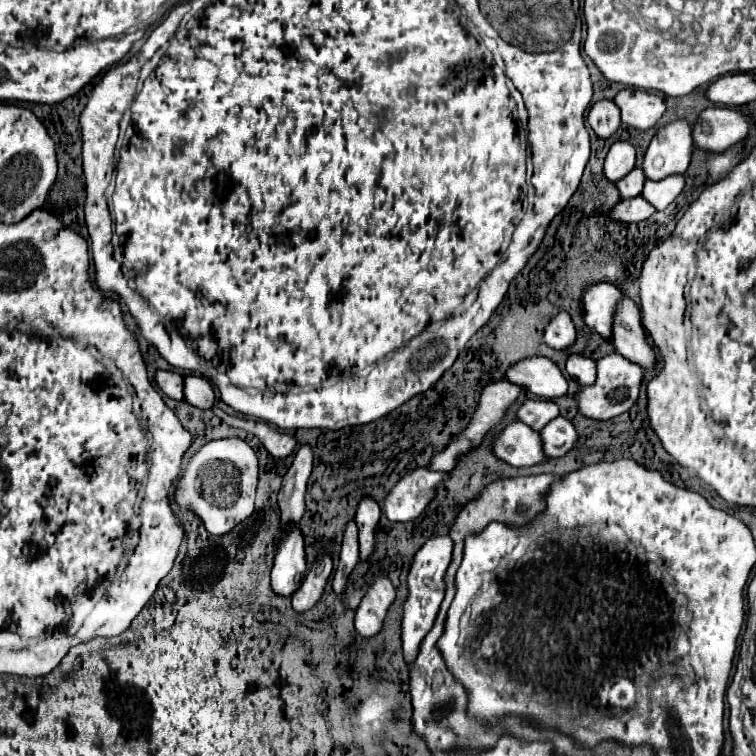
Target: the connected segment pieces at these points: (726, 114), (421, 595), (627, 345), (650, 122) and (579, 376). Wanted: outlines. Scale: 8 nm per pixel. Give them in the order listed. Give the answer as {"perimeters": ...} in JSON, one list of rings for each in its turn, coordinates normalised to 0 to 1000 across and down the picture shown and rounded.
{"perimeters":[[[[939,142],[929,147],[915,181],[921,194],[952,202],[984,187],[995,171],[997,160],[992,149],[963,142]]],[[[571,710],[561,724],[550,731],[545,753],[540,758],[540,792],[534,798],[534,816],[532,816],[532,851],[534,851],[534,872],[540,880],[548,877],[556,861],[556,851],[563,837],[571,832],[577,813],[582,808],[582,798],[587,792],[587,755],[598,742],[598,713],[595,710]]],[[[825,393],[823,401],[817,403],[810,454],[812,454],[812,462],[831,478],[836,478],[852,488],[865,488],[868,464],[857,454],[854,440],[847,430],[844,406],[831,393]]],[[[836,115],[823,118],[812,128],[812,136],[823,147],[823,163],[847,173],[857,173],[860,168],[865,168],[881,147],[881,139],[870,126]]],[[[754,470],[749,478],[749,491],[767,509],[783,509],[788,504],[788,478],[780,478],[770,470]]]]}

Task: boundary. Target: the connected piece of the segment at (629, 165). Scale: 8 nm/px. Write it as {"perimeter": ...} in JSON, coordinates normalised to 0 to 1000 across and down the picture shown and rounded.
{"perimeter":[[[815,187],[802,205],[799,231],[810,242],[815,242],[839,224],[839,216],[841,216],[841,197],[828,187]]]}

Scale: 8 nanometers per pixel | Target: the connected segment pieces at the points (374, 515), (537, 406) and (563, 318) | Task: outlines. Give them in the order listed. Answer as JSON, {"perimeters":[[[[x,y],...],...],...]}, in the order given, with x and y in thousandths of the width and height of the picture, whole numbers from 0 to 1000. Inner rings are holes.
{"perimeters":[[[[481,660],[474,668],[474,679],[471,679],[471,694],[476,702],[476,737],[487,739],[487,734],[492,734],[492,724],[495,724],[495,708],[497,708],[497,697],[503,689],[503,671],[495,660]]],[[[720,528],[693,530],[693,536],[685,541],[685,554],[693,557],[706,570],[717,570],[738,549],[741,549],[738,536],[733,530],[720,530]]],[[[743,411],[730,422],[730,427],[725,427],[720,440],[720,454],[738,464],[749,464],[762,454],[762,433],[751,414]]]]}

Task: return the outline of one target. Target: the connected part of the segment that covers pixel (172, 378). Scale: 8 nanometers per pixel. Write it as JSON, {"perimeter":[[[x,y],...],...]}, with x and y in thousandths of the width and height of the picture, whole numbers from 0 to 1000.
{"perimeter":[[[206,491],[206,507],[209,512],[233,530],[243,530],[243,499],[238,493],[228,491]]]}

